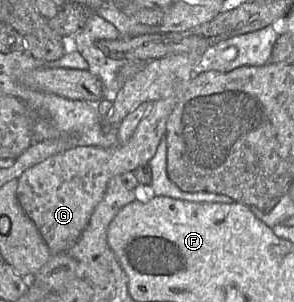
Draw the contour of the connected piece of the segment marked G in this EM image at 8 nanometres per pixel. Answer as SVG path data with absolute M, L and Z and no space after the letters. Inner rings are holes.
M194 72L192 75L180 76L179 81L164 98L152 103L148 114L140 121L127 143L118 144L111 148L76 146L34 165L18 178L16 195L19 203L27 216L36 225L52 255L66 252L77 241L86 228L95 208L102 200L107 185L113 177L125 172L133 172L136 168L148 163L153 158L159 143L165 138L170 115L185 94L191 79L196 73L198 72Z

